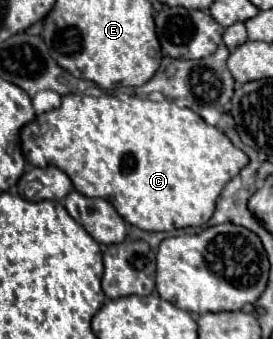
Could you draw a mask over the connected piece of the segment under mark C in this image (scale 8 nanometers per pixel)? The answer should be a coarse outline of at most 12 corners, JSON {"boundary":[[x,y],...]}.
{"boundary":[[140,86],[20,130],[140,230],[206,224],[248,156],[214,108]]}

